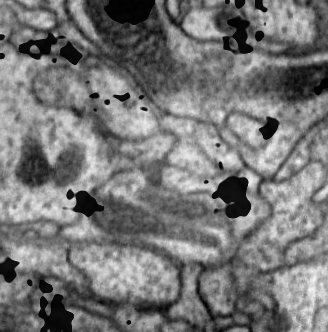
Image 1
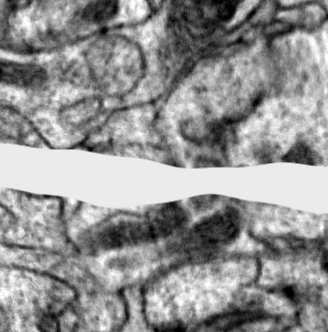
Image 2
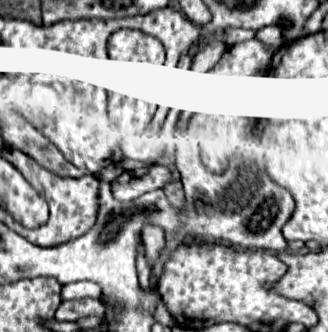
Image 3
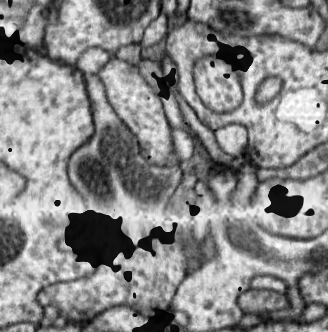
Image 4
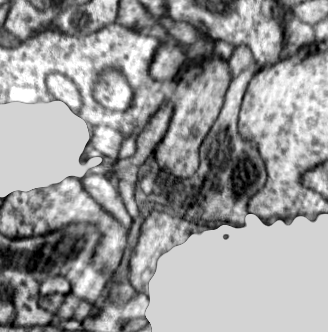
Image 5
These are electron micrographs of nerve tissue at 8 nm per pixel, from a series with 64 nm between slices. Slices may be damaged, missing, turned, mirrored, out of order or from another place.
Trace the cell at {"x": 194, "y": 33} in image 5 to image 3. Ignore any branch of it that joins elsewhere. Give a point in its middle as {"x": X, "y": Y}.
{"x": 191, "y": 2}

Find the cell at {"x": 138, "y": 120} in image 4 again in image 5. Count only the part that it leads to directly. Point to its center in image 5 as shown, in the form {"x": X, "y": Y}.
{"x": 176, "y": 157}

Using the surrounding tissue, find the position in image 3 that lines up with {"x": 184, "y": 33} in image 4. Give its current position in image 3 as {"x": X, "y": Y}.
{"x": 167, "y": 15}

